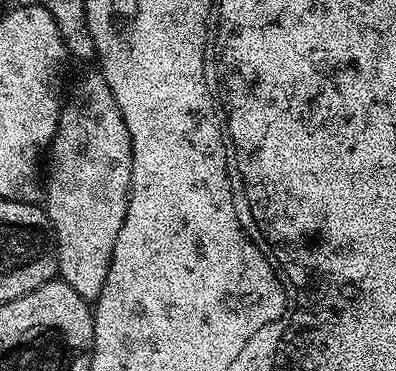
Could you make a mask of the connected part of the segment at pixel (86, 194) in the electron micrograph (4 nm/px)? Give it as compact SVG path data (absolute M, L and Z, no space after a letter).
M94 72L77 78L71 94L62 102L59 125L45 161L45 212L55 229L58 276L88 303L99 300L109 275L117 235L121 235L121 227L125 223L127 201L131 198L131 136L117 107L117 99L113 99L113 91L109 91L102 72Z

